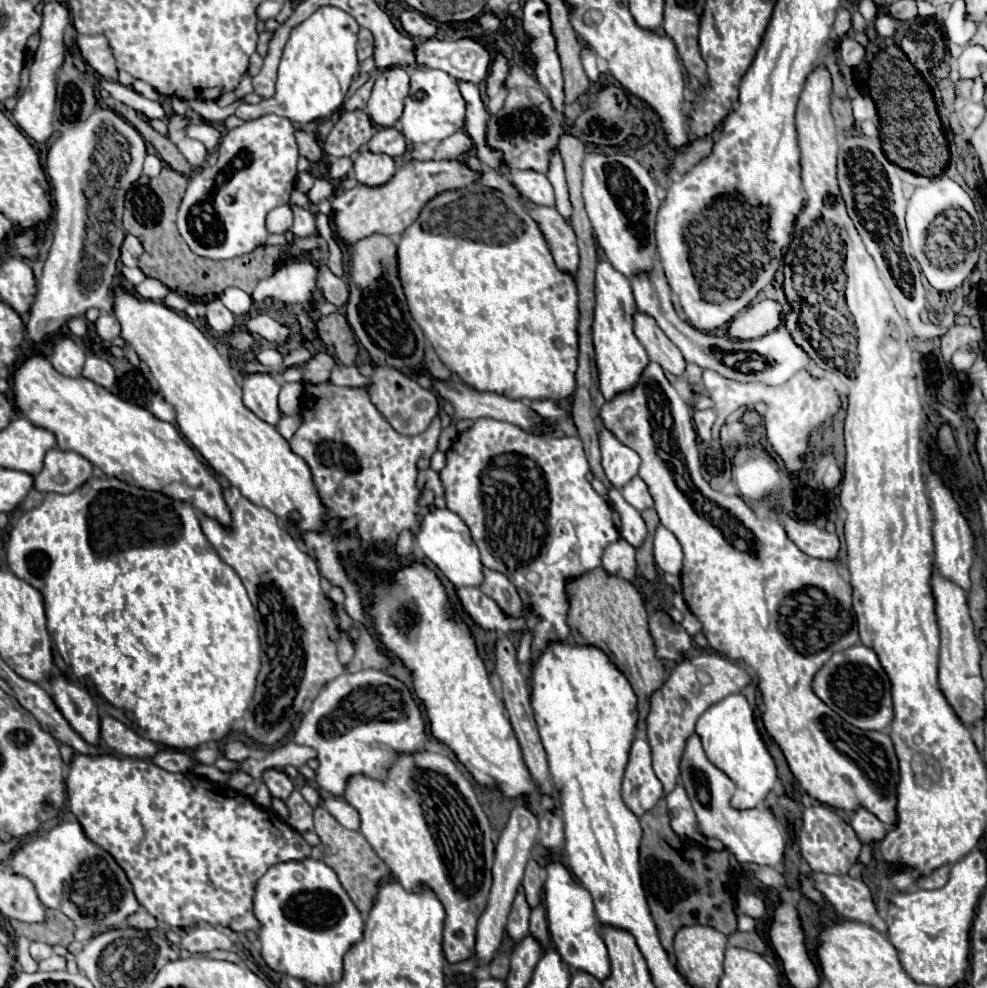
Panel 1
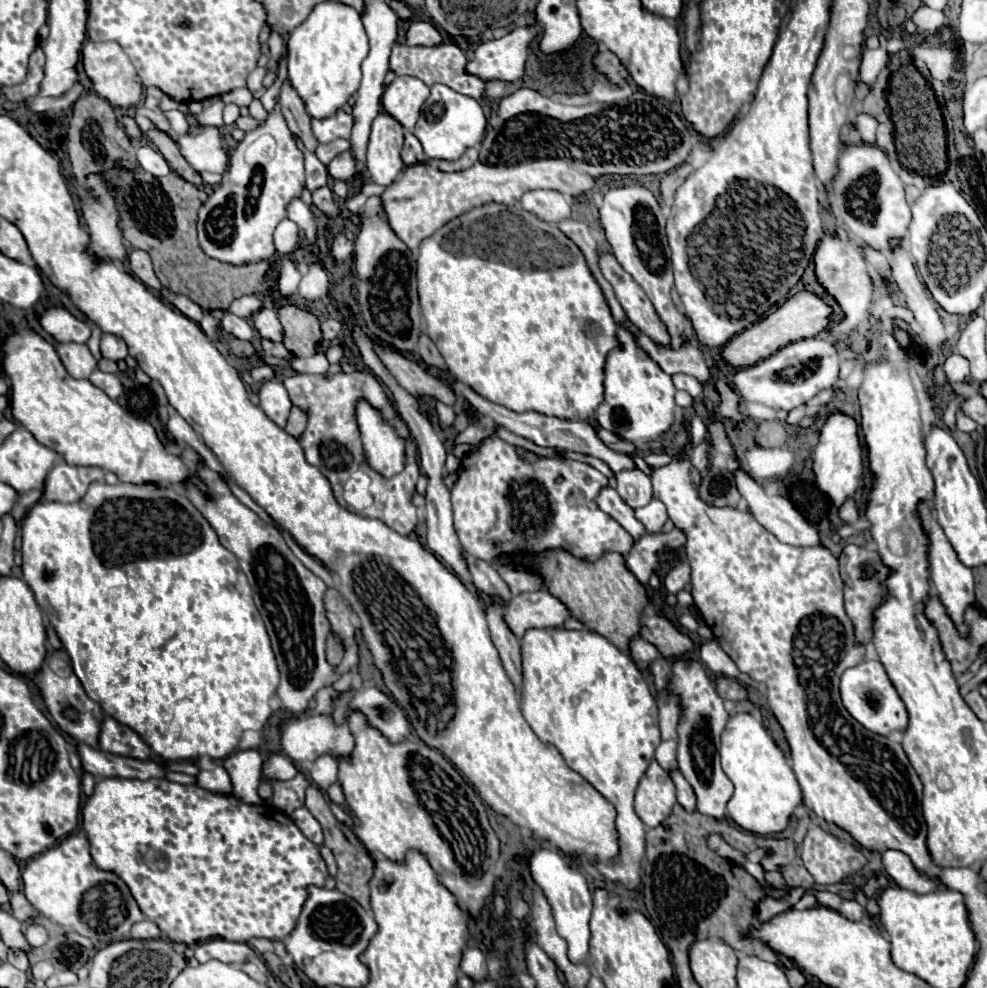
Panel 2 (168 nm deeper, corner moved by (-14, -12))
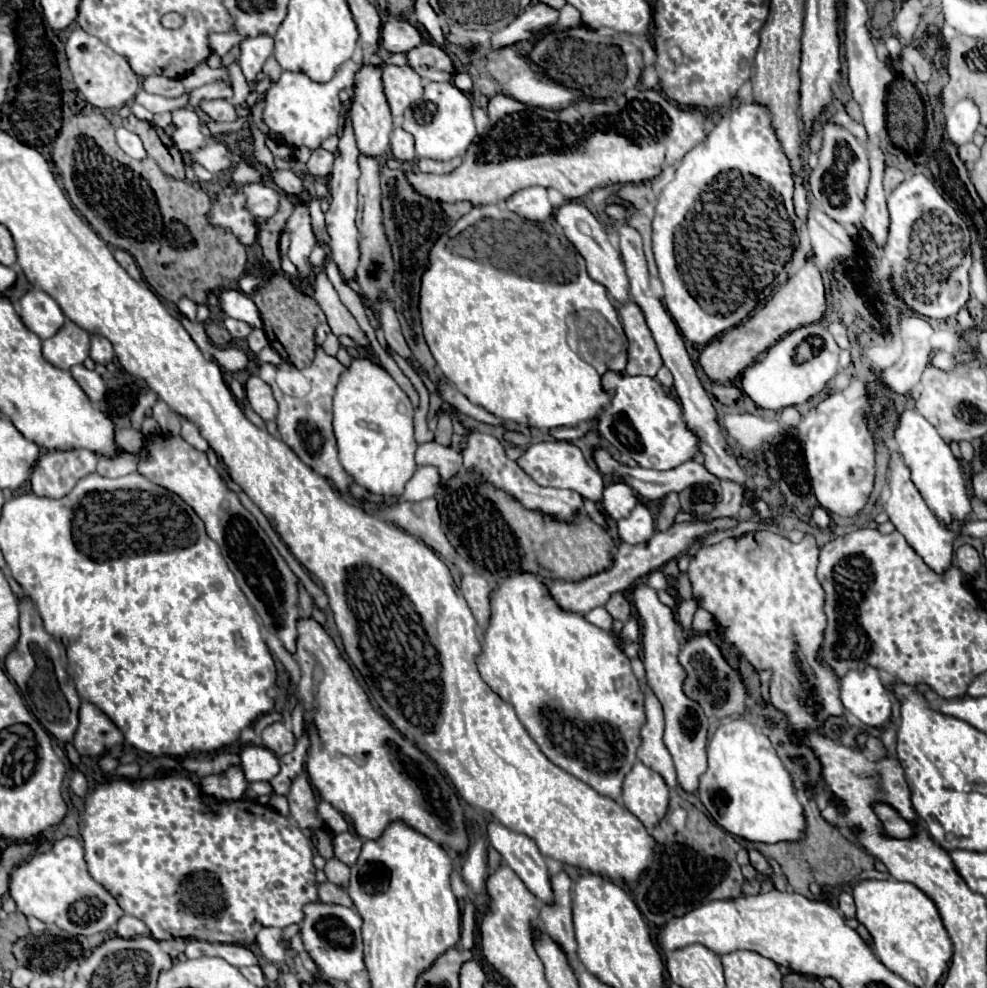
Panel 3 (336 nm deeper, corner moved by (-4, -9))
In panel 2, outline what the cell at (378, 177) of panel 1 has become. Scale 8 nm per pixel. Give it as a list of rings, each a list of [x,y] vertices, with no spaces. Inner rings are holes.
[[[380,112],[372,122],[368,142],[368,172],[376,184],[390,186],[404,168],[400,150],[404,144],[404,128],[386,112]]]

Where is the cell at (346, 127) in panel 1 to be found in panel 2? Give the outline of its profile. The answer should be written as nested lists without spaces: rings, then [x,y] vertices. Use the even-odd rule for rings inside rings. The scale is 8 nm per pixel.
[[[350,150],[338,154],[326,168],[328,168],[328,174],[334,180],[350,180],[356,172],[356,164],[354,164],[354,158],[352,158]]]

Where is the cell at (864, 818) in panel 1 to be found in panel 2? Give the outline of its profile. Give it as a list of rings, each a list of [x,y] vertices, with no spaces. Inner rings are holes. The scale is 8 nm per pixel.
[[[898,850],[882,852],[882,862],[884,862],[884,872],[888,874],[888,878],[892,878],[900,888],[906,888],[918,894],[928,894],[942,888],[938,880],[926,878],[922,872],[918,872],[914,864],[910,862],[910,858]]]

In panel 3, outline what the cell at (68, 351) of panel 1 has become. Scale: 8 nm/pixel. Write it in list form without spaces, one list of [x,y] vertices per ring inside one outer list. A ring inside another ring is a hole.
[[[66,321],[54,337],[42,341],[42,353],[54,367],[70,369],[88,357],[88,345],[88,333],[76,323]]]

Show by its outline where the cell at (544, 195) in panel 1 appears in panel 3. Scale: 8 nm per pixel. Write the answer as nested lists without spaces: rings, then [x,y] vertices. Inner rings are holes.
[[[528,187],[508,197],[506,207],[532,221],[548,221],[554,215],[554,207],[544,187]]]

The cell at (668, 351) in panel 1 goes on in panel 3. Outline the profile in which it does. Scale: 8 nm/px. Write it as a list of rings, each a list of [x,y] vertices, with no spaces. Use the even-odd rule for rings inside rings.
[[[568,201],[564,203],[558,211],[556,211],[556,221],[564,227],[564,233],[568,237],[568,241],[578,249],[578,253],[586,259],[588,265],[588,275],[598,281],[600,285],[606,287],[608,295],[618,301],[618,303],[628,303],[630,301],[630,283],[628,277],[624,273],[624,265],[622,265],[622,257],[620,251],[608,241],[608,235],[604,231],[604,227],[596,221],[596,217],[578,201]]]

